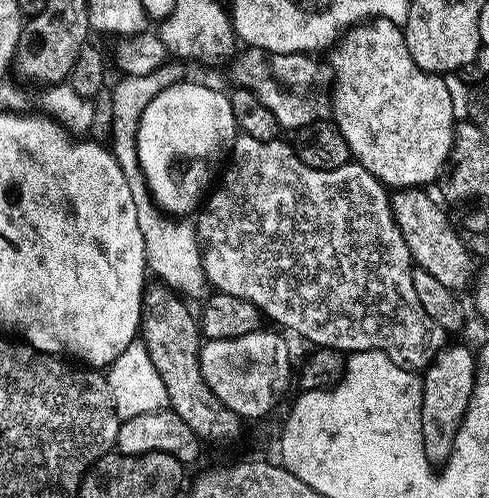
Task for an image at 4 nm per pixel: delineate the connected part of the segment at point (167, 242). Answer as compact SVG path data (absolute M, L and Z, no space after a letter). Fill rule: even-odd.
M179 62L162 64L153 74L141 74L140 76L123 76L119 78L115 86L110 89L113 104L112 124L109 135L109 147L114 152L129 186L133 190L133 202L137 202L137 222L141 222L141 238L145 238L145 254L148 261L153 262L153 272L156 277L179 276L178 291L184 297L202 297L208 291L207 275L203 272L203 249L199 246L199 237L194 223L183 218L168 218L158 207L153 206L147 184L143 181L143 172L139 169L137 158L137 146L135 135L137 126L141 122L141 114L145 112L145 106L161 94L171 84L180 83L184 79L184 65Z

